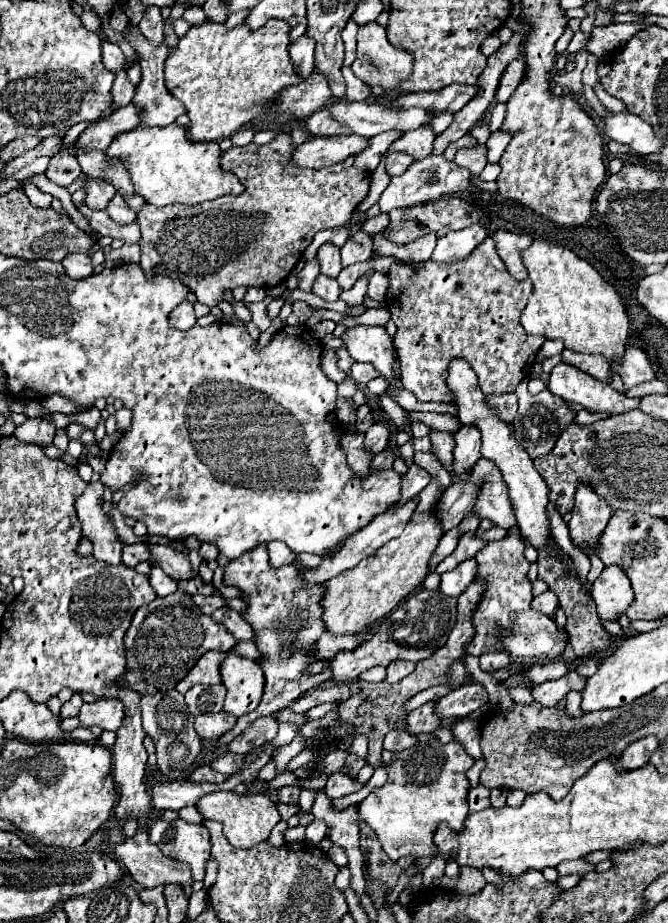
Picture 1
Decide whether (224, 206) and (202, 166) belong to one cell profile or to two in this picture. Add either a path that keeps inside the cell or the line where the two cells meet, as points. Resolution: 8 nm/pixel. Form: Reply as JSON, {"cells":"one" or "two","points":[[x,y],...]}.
{"cells":"two","points":[[178,204],[182,206],[200,205],[222,196],[237,196],[243,193],[244,185],[240,182],[237,175],[221,167],[220,158],[222,152]]}

